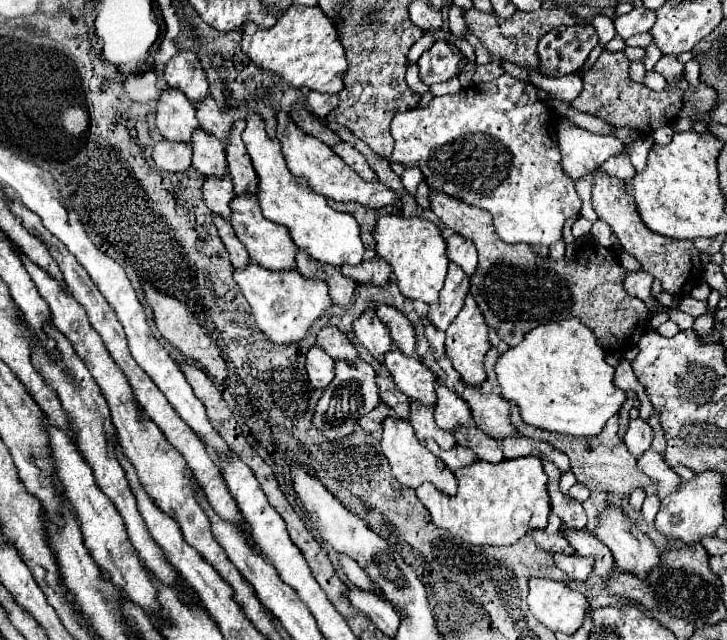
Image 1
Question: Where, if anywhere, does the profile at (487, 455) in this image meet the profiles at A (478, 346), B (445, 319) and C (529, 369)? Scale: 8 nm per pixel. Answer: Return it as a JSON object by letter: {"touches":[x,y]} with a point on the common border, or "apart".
{"A":"apart","B":"apart","C":"apart"}

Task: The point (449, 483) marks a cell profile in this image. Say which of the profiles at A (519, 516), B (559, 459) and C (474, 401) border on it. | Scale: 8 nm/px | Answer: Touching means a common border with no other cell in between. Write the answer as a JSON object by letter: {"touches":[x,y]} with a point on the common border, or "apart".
{"A":{"touches":[438,489]},"B":"apart","C":"apart"}

